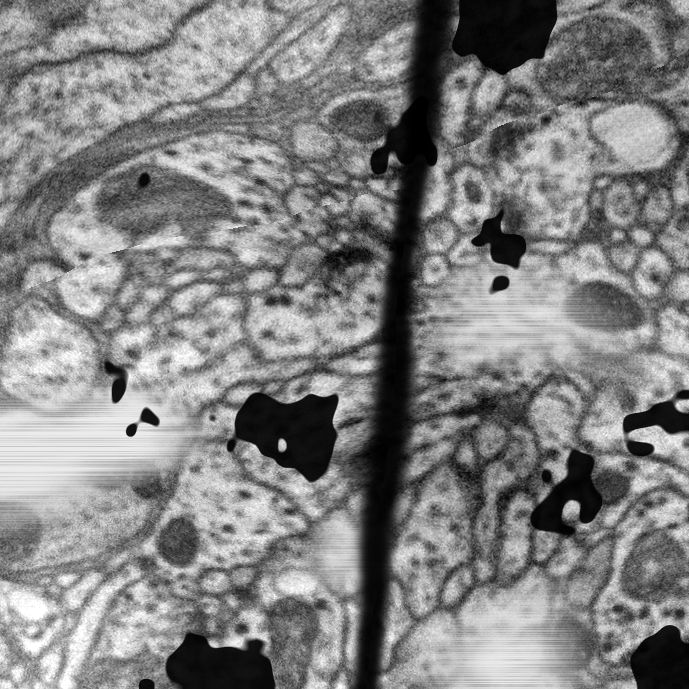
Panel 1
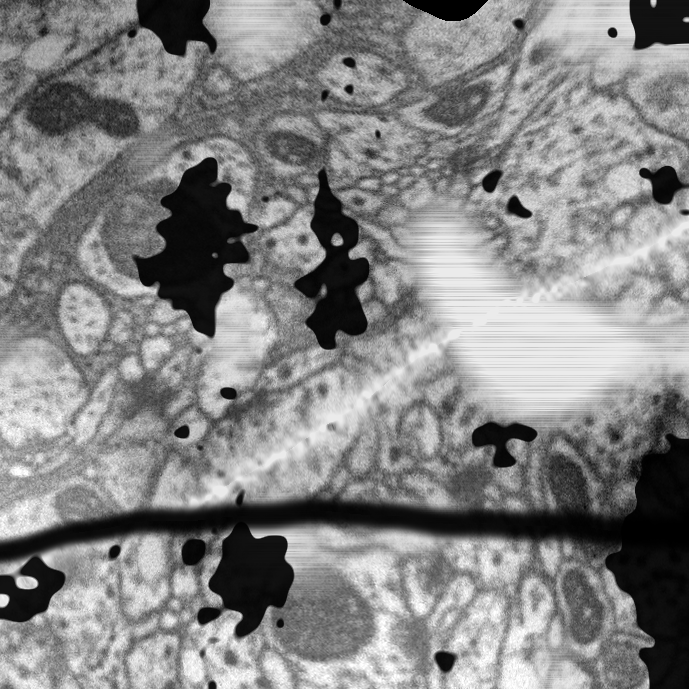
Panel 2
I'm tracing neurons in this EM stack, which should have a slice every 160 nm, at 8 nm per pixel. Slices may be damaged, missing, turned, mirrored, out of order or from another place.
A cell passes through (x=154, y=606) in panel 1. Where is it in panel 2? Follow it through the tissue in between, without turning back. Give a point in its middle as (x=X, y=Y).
(x=85, y=606)

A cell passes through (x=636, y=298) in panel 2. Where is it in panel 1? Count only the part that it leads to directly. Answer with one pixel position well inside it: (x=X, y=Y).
(x=654, y=266)

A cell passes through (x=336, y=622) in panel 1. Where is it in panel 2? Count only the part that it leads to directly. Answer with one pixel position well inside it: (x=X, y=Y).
(x=217, y=663)

